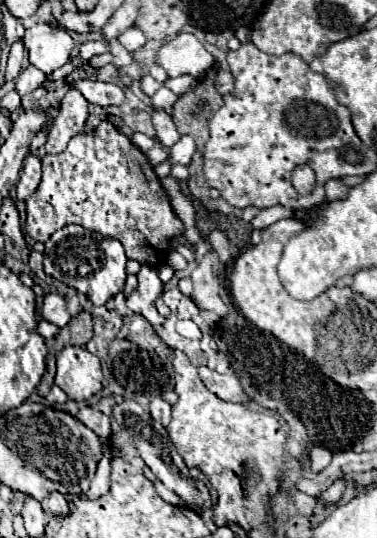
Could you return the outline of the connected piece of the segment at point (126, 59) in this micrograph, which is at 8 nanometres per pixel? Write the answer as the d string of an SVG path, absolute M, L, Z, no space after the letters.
M112 40L112 54L114 54L114 60L112 60L112 64L116 66L116 68L122 68L122 66L128 66L130 62L132 62L132 56L120 46L120 42L118 40Z

